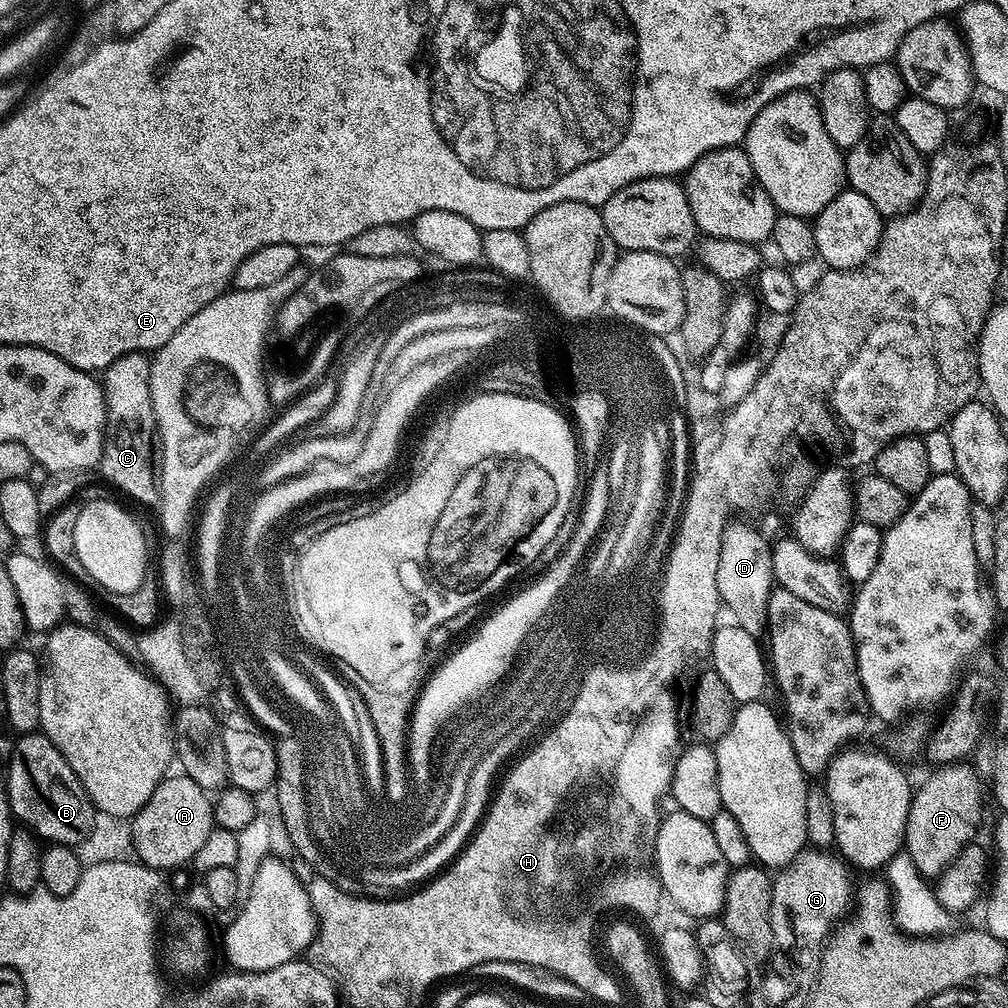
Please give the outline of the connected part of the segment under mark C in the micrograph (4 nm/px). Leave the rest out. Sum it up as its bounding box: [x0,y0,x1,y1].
[98,352,158,505]

